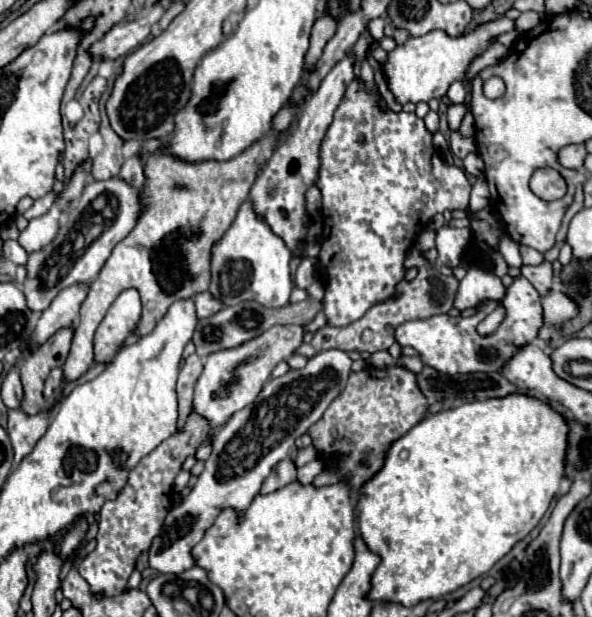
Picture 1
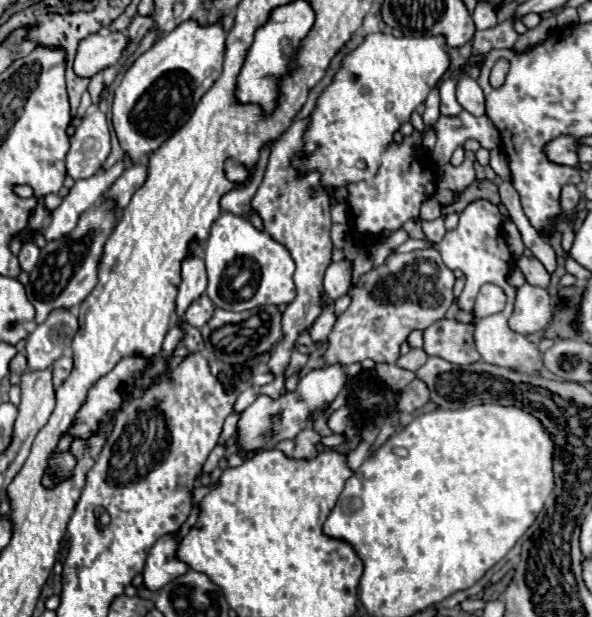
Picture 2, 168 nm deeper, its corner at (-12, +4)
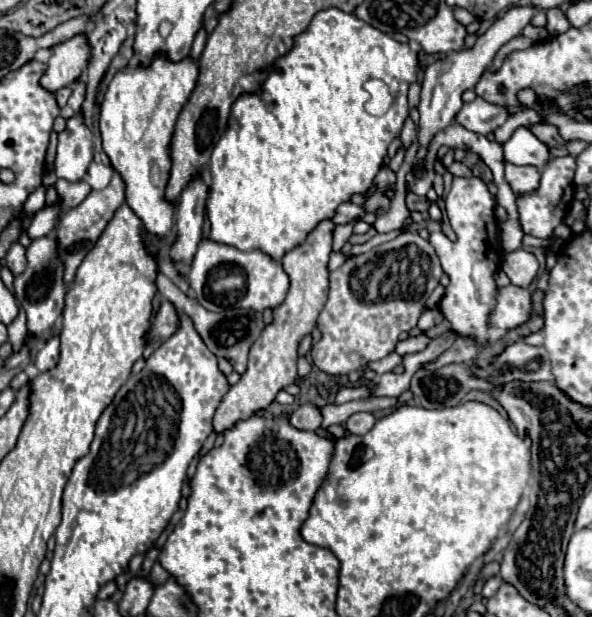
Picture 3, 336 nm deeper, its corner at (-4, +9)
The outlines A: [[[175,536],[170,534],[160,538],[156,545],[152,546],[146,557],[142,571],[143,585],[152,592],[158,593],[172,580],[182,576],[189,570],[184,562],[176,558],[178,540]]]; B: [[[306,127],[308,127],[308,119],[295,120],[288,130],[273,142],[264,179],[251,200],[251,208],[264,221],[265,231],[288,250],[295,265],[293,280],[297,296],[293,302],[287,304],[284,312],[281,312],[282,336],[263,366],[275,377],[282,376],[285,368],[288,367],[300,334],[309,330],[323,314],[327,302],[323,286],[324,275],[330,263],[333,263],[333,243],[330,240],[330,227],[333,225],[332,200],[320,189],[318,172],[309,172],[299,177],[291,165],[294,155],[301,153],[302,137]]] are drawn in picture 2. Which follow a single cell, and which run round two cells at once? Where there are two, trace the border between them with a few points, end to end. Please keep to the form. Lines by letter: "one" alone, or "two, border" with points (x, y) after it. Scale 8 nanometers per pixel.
A: one
B: one

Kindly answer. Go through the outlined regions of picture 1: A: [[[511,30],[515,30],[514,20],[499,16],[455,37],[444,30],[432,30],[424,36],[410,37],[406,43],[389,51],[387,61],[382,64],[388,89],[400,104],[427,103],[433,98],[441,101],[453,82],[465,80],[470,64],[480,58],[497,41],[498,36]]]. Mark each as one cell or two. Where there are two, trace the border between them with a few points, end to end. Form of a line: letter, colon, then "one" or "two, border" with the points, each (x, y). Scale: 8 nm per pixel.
A: one

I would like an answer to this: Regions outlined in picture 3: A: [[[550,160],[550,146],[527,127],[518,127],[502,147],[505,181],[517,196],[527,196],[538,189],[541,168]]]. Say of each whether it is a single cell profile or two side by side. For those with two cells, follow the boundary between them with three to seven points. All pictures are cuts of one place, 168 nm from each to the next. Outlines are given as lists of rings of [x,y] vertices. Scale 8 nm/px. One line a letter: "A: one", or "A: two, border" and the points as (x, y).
A: two, border (505, 162), (520, 165), (534, 164), (540, 168)

